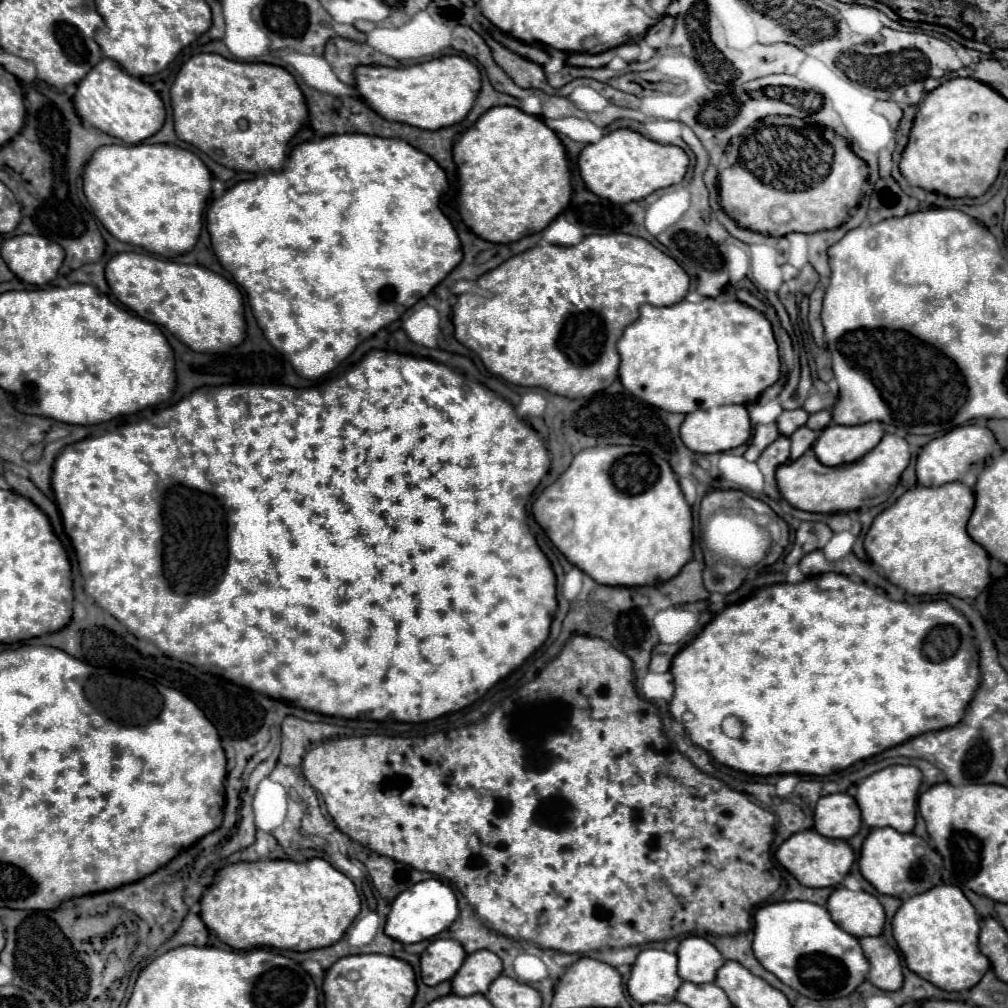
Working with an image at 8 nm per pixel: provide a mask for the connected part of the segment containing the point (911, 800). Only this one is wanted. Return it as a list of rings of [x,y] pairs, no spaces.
[[[891,765],[869,775],[863,783],[857,785],[855,793],[863,821],[871,829],[895,827],[895,831],[911,833],[915,827],[915,805],[917,805],[919,785],[921,785],[921,771],[911,765]]]

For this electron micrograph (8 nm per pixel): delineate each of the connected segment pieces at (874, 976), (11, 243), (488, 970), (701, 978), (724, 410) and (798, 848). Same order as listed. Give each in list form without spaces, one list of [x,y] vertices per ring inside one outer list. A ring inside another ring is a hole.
[[[863,937],[859,943],[871,963],[869,981],[883,991],[897,991],[903,985],[901,959],[897,951],[883,937]]]
[[[15,235],[1,247],[7,267],[31,285],[45,285],[55,279],[65,251],[59,243],[41,235]]]
[[[487,949],[471,953],[467,955],[457,975],[451,979],[453,993],[459,997],[469,997],[475,993],[485,995],[489,985],[501,975],[501,971],[503,971],[503,963],[495,953]]]
[[[685,937],[677,949],[679,977],[691,983],[711,983],[717,977],[719,967],[725,963],[715,945],[703,937]]]
[[[723,405],[711,411],[695,411],[681,425],[681,441],[695,453],[723,453],[735,449],[751,437],[751,423],[743,405]]]
[[[807,829],[791,835],[775,853],[777,861],[805,887],[837,887],[847,877],[855,855],[847,841],[843,839],[823,839],[815,829]]]

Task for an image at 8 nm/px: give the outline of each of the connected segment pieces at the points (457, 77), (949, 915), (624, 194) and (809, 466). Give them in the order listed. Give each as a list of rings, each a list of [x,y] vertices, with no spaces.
[[[459,55],[439,57],[397,69],[359,67],[359,71],[355,71],[355,79],[357,91],[365,97],[373,111],[379,111],[379,115],[383,115],[383,119],[407,123],[427,131],[437,131],[461,123],[471,111],[481,89],[479,69]]]
[[[937,885],[931,891],[905,899],[893,917],[893,935],[905,957],[907,967],[943,991],[971,989],[987,973],[989,961],[987,961],[987,957],[983,957],[979,953],[979,947],[977,947],[979,929],[981,929],[981,925],[979,925],[979,915],[975,911],[975,907],[969,903],[969,899],[963,895],[963,891],[955,885]]]
[[[615,129],[603,135],[601,141],[587,145],[577,163],[589,191],[611,203],[623,205],[639,201],[657,189],[681,183],[689,167],[689,157],[681,147],[661,145],[631,129]]]
[[[885,435],[881,443],[871,449],[861,459],[827,467],[819,463],[815,455],[803,455],[795,463],[791,461],[787,467],[779,467],[777,485],[781,495],[797,509],[811,513],[841,513],[841,511],[859,511],[863,507],[875,507],[889,499],[893,489],[897,487],[901,473],[907,469],[911,459],[909,445],[903,437]]]

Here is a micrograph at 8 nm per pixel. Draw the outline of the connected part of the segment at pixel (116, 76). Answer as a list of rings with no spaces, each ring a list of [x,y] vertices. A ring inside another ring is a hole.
[[[107,57],[101,59],[77,85],[73,105],[81,119],[129,145],[137,145],[149,139],[165,123],[165,105],[161,97],[141,79],[127,75],[123,67],[119,67],[119,63]]]

